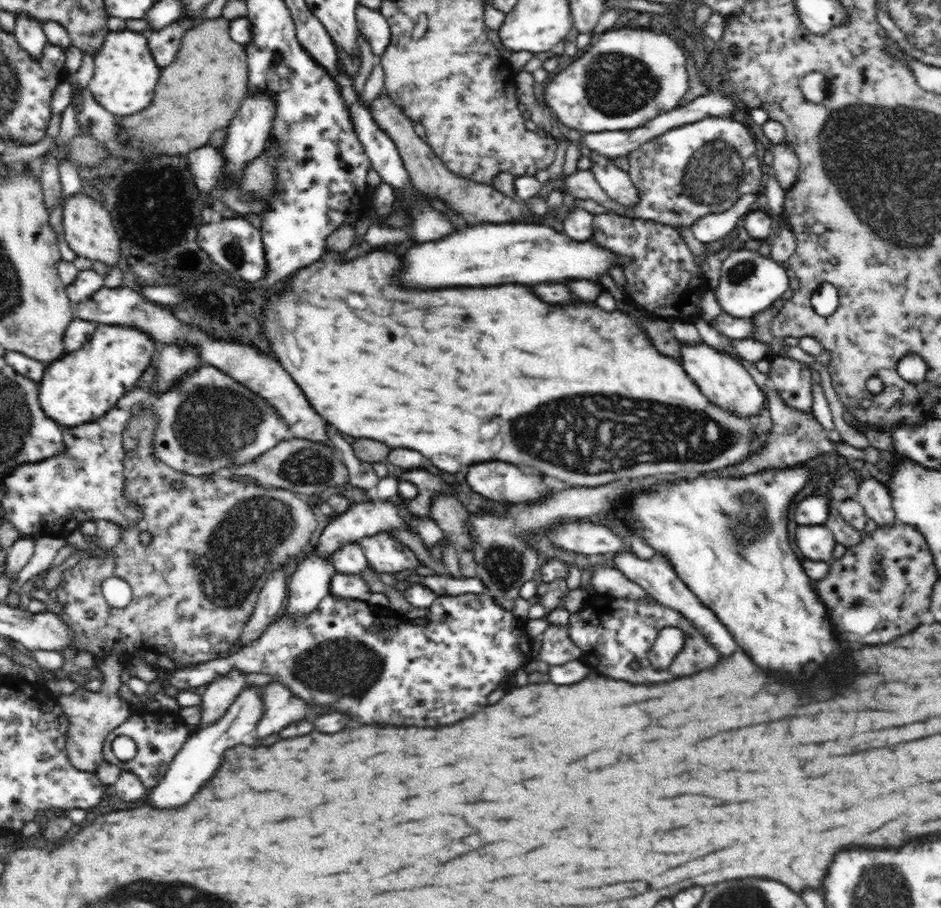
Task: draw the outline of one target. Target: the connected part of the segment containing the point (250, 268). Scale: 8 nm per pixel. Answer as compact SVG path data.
M235 216L220 218L220 221L204 223L197 228L197 242L211 260L223 268L232 278L248 283L257 282L267 274L267 261L264 254L261 230L250 223L249 219Z

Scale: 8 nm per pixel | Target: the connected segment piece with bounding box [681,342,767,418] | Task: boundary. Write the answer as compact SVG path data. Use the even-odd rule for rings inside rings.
M704 342L685 343L681 348L681 363L690 379L698 385L702 395L731 416L755 418L760 416L766 406L766 394L758 387L754 378L748 374L740 360L736 360L726 351L718 350Z

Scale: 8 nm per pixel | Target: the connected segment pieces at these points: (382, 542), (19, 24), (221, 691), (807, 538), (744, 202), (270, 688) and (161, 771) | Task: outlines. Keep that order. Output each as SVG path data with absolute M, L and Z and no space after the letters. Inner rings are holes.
M388 531L361 538L359 544L364 551L369 566L378 573L395 574L422 565L414 552L391 537Z
M26 13L17 14L15 17L14 37L24 49L24 52L33 57L33 60L42 60L45 44L48 43L47 36L43 31L43 23L34 20Z
M232 668L226 676L214 678L210 684L206 684L206 687L199 691L201 693L202 722L194 732L200 730L202 726L219 721L224 716L224 713L242 692L247 675L241 670Z
M824 524L800 525L796 528L796 542L805 558L828 562L836 542L833 532Z
M744 194L742 198L736 200L736 204L716 214L702 216L690 225L696 240L704 243L719 241L723 236L730 234L740 218L744 217L749 211L750 206L756 202L759 194Z
M275 681L267 683L261 688L261 697L263 702L262 716L260 720L258 720L258 724L256 724L255 728L258 738L266 738L266 736L270 736L270 734L279 733L280 730L286 728L291 722L296 722L303 718L311 721L317 716L328 712L327 708L317 706L317 704L309 706L303 698L294 696L291 689L286 688L285 684L280 684Z
M134 708L130 716L120 726L108 733L103 747L103 756L105 761L118 766L121 771L132 772L150 790L157 786L165 776L168 765L187 742L190 735L191 733L185 727L185 723L180 720L178 714L163 711L151 714L140 712L137 708ZM118 736L129 736L134 740L137 747L136 758L123 762L112 754L112 742Z

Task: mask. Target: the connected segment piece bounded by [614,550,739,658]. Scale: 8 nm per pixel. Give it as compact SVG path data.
M654 550L655 555L650 559L640 559L634 553L622 553L614 560L614 566L620 569L631 581L638 583L649 596L655 598L662 606L677 610L692 622L709 642L713 643L721 658L728 658L738 650L738 643L730 631L718 620L713 610L710 610L702 601L680 580L678 573L672 568L670 561Z

